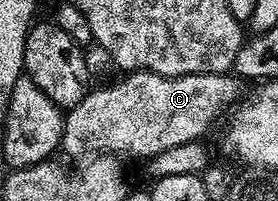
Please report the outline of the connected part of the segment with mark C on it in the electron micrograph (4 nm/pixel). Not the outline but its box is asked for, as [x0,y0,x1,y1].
[61,71,238,161]

